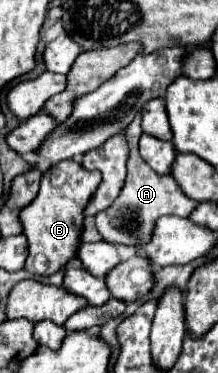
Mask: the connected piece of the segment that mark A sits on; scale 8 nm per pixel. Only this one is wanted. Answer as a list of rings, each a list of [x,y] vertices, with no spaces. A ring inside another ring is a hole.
[[[140,113],[134,117],[134,121],[126,127],[126,141],[128,141],[128,147],[130,147],[130,159],[128,159],[128,175],[126,175],[126,181],[124,181],[124,187],[118,195],[118,199],[104,211],[100,211],[96,215],[96,227],[100,231],[100,235],[104,237],[104,241],[108,243],[120,243],[120,245],[132,245],[132,247],[138,247],[138,245],[146,245],[146,241],[150,241],[152,233],[154,233],[154,221],[162,215],[178,215],[178,217],[188,217],[196,207],[198,203],[188,199],[182,189],[176,185],[174,177],[172,175],[158,175],[138,153],[138,139],[142,135],[142,129],[140,129]],[[122,215],[132,215],[132,219],[122,225],[122,227],[114,227],[114,219],[116,217],[122,217]]]

